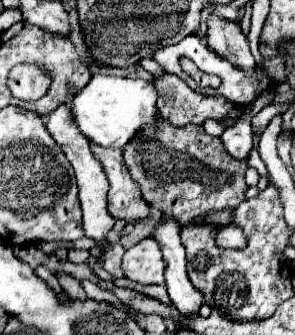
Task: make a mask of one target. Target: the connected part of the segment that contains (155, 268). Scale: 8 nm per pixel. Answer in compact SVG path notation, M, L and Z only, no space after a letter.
M145 238L123 254L123 272L129 280L139 284L165 282L165 260L155 238Z

